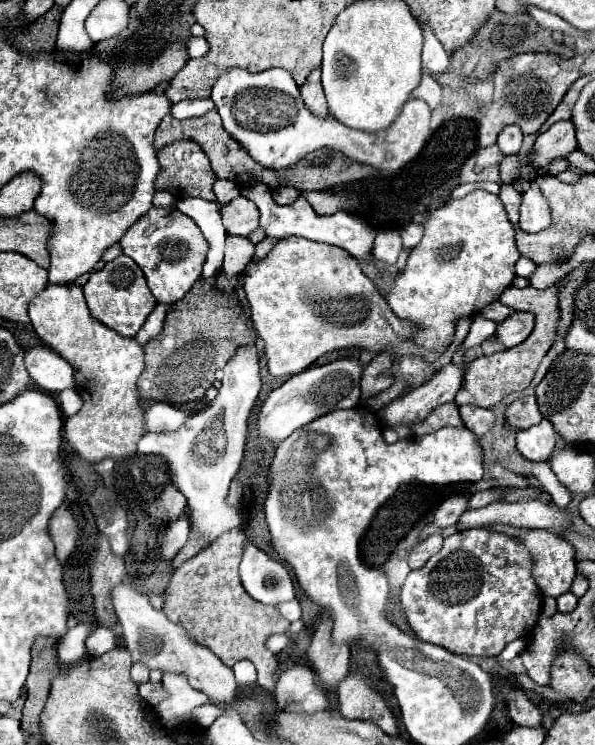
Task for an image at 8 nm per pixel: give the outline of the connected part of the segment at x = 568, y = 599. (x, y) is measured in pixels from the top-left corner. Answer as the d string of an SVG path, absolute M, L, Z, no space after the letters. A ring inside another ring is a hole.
M563 593L561 597L557 597L557 609L559 609L561 613L573 611L575 605L577 605L577 597L575 597L573 593Z

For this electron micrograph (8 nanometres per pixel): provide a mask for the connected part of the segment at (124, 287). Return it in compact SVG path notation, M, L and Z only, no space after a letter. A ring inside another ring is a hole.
M119 255L115 261L107 263L99 273L91 273L89 281L83 285L83 291L91 315L123 337L135 337L157 305L147 287L141 267L127 255Z

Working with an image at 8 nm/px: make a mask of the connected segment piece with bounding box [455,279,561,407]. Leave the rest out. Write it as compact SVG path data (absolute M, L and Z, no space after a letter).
M561 279L557 285L553 285L546 290L528 290L526 288L518 289L514 286L507 288L500 297L500 302L507 307L513 307L513 309L519 309L519 311L531 311L535 315L535 329L533 333L529 335L529 339L523 341L523 345L517 345L513 349L505 349L501 353L493 353L493 355L487 355L487 357L479 357L475 361L469 363L467 367L467 375L465 375L465 385L461 387L461 391L457 393L455 397L455 403L461 407L461 405L477 405L477 407L493 407L497 405L499 401L503 401L509 393L513 391L523 391L531 385L535 373L537 373L537 367L539 363L543 361L543 357L547 355L547 351L553 347L555 343L555 329L557 329L557 323L559 323L559 285L561 285Z

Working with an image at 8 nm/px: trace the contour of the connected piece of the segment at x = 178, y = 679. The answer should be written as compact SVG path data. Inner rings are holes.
M165 673L163 687L167 691L167 697L157 705L157 713L165 723L173 719L189 719L195 707L211 703L211 699L207 699L207 695L201 691L195 691L183 675Z

